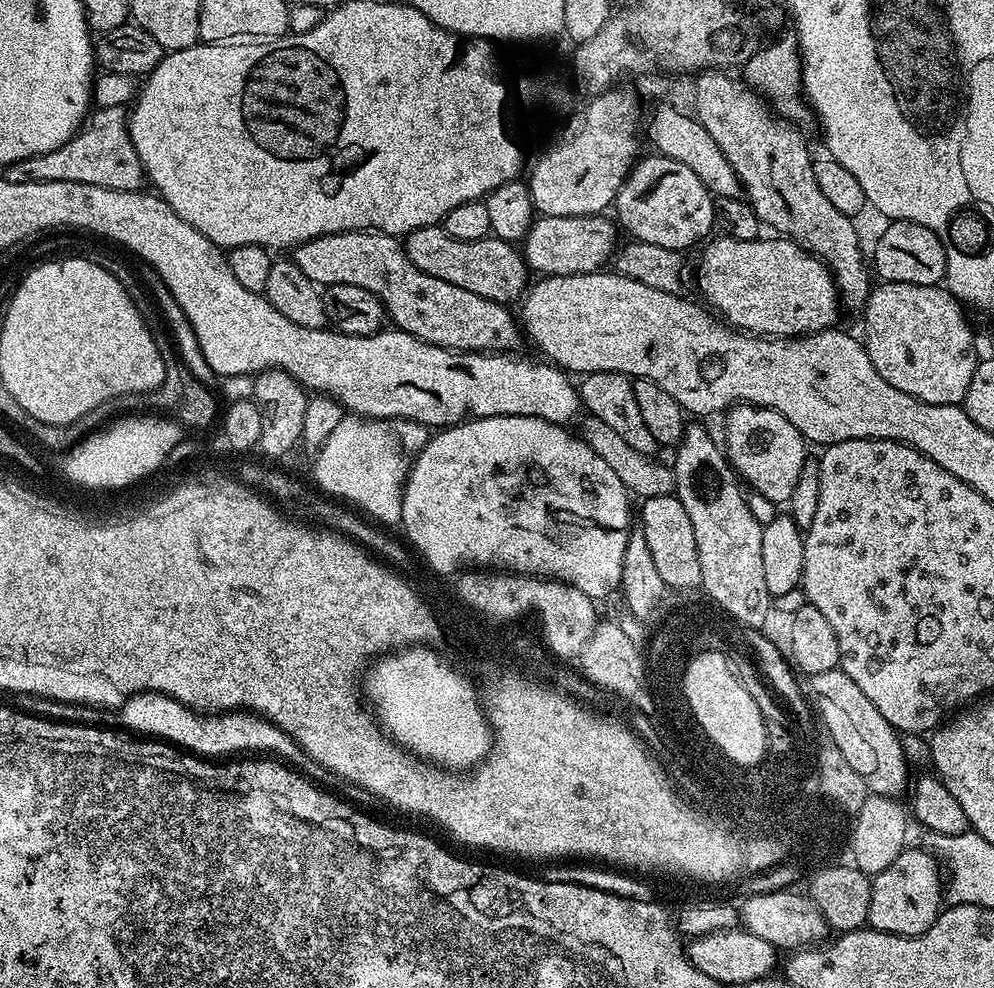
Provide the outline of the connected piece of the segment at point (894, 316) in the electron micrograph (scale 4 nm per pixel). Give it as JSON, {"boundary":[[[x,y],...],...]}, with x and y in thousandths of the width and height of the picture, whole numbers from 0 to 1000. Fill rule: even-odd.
{"boundary":[[[882,286],[867,313],[867,347],[875,366],[879,366],[879,374],[895,391],[903,391],[903,395],[928,407],[969,410],[984,367],[978,353],[978,332],[969,314],[967,305],[950,289]]]}

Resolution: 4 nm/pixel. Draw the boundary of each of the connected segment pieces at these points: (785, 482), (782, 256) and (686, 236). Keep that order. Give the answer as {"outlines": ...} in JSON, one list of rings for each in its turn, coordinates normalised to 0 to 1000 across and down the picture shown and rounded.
{"outlines":[[[[741,409],[731,414],[728,423],[726,452],[741,483],[758,499],[769,501],[782,512],[788,511],[795,500],[799,500],[799,492],[803,492],[803,480],[807,480],[811,465],[809,440],[799,435],[799,431],[795,431],[787,419],[774,413]]],[[[729,237],[723,241],[725,243],[713,242],[707,248],[704,296],[708,299],[707,307],[719,313],[737,332],[763,340],[812,340],[814,336],[827,336],[840,329],[837,327],[841,324],[841,312],[846,311],[841,283],[822,259],[803,250],[798,243],[788,241],[744,244]]],[[[655,156],[649,160],[641,161],[640,166],[634,172],[634,176],[630,180],[630,184],[624,189],[624,195],[620,198],[618,207],[618,216],[620,215],[623,228],[633,235],[636,243],[645,243],[646,245],[654,245],[658,249],[666,249],[670,253],[678,253],[679,255],[688,255],[696,251],[700,246],[713,242],[714,236],[719,228],[719,206],[720,203],[712,189],[706,184],[706,180],[702,180],[702,176],[698,176],[698,172],[694,172],[694,168],[686,168],[686,164],[682,164],[673,158],[665,158],[663,156]]]]}

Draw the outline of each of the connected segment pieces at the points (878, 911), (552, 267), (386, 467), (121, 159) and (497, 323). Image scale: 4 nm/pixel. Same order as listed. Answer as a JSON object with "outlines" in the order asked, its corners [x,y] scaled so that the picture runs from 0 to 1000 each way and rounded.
{"outlines":[[[[910,857],[891,881],[876,888],[872,938],[904,947],[923,947],[936,941],[948,922],[952,899],[948,894],[948,879],[942,867],[929,857],[926,858]]],[[[611,218],[602,219],[543,219],[535,225],[535,229],[525,244],[527,265],[536,276],[544,280],[549,279],[572,279],[573,277],[590,277],[591,275],[602,275],[609,270],[608,267],[617,262],[622,251],[620,243],[621,228],[612,224]]],[[[357,419],[347,420],[317,459],[318,471],[314,474],[313,485],[321,497],[357,512],[377,529],[383,532],[401,531],[404,524],[406,487],[410,485],[414,467],[430,451],[432,444],[432,434],[415,425],[371,425]]],[[[119,107],[90,112],[76,137],[58,148],[58,152],[14,164],[3,171],[2,180],[6,184],[82,184],[87,188],[103,188],[124,194],[142,193],[147,186],[147,175],[135,152],[129,123],[126,110]]],[[[337,235],[321,239],[296,252],[298,268],[319,289],[347,287],[372,294],[386,308],[391,325],[403,336],[410,336],[422,344],[455,356],[514,357],[525,345],[525,332],[520,321],[511,317],[506,308],[481,302],[473,294],[453,289],[445,281],[425,277],[408,257],[399,240],[386,235]]]]}

